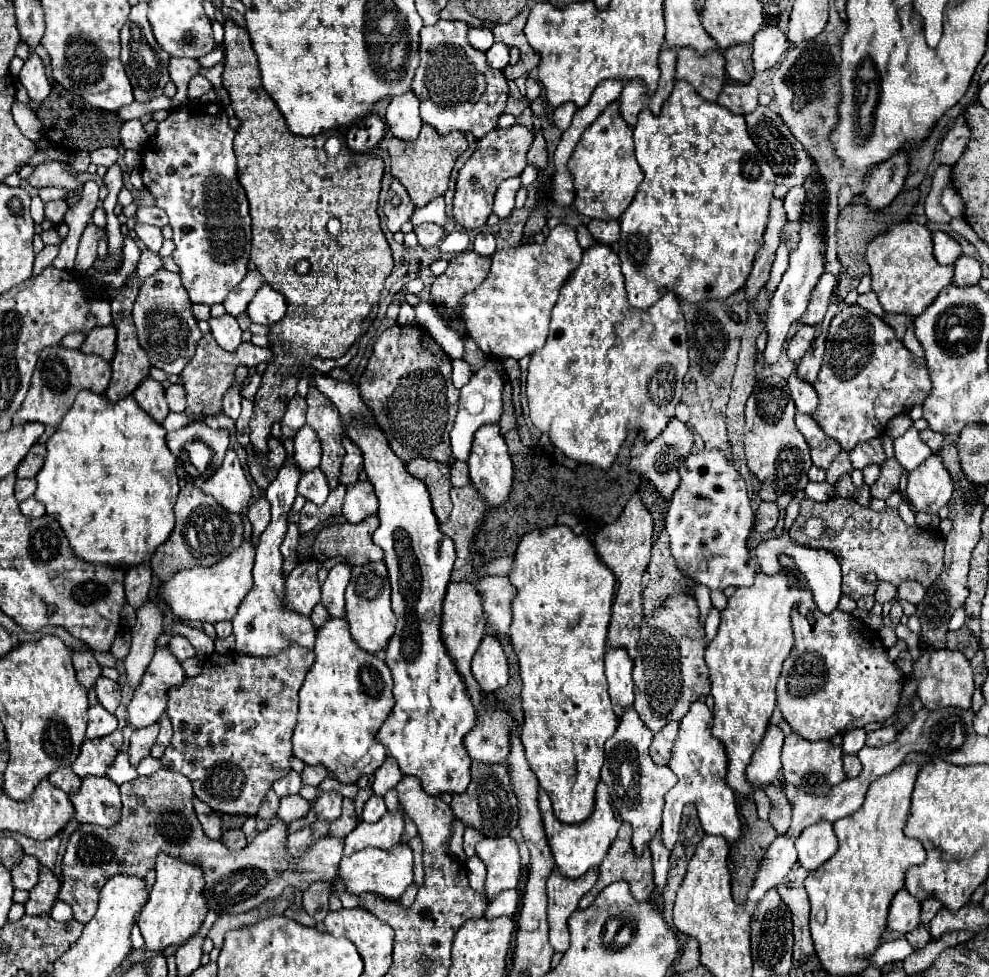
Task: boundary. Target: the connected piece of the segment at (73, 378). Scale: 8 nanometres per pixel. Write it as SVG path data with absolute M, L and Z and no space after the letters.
M62 345L46 347L38 357L30 389L26 393L22 407L14 415L12 425L24 425L30 421L38 421L42 425L58 427L62 415L70 409L76 393L82 389L90 389L94 393L104 393L108 387L110 375L112 375L110 363L98 355L82 353L80 349L68 349Z

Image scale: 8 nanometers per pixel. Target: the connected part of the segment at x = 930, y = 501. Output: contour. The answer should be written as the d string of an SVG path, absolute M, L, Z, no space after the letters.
M930 455L908 475L906 497L916 511L938 513L952 497L954 485L950 473L944 469L938 455Z

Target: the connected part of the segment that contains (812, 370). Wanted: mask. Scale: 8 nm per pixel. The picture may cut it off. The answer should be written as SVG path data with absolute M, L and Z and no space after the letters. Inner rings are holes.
M818 335L810 347L810 351L796 363L796 373L802 377L806 383L814 383L820 367L822 367L822 355L824 355L824 335Z

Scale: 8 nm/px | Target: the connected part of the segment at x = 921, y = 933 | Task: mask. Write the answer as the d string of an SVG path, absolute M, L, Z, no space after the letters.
M916 927L910 935L906 935L906 941L916 949L916 951L920 951L920 949L924 949L928 943L930 943L930 933L928 933L928 929L926 927Z

